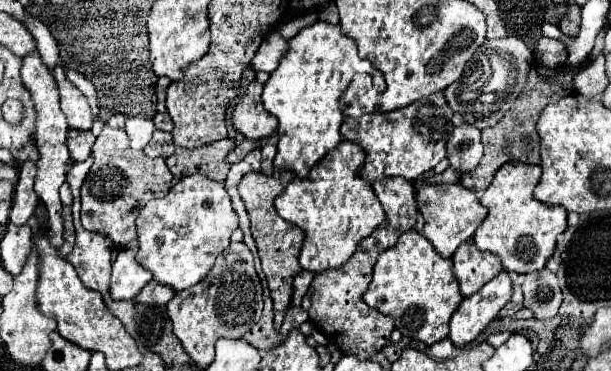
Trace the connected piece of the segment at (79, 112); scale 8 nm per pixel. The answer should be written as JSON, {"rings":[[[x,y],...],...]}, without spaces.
{"rings":[[[55,66],[53,76],[59,84],[59,96],[61,96],[61,110],[67,116],[67,124],[73,130],[89,130],[93,124],[93,114],[89,110],[87,98],[81,94],[81,90],[77,90],[77,86],[73,86],[67,76],[63,66]]]}

